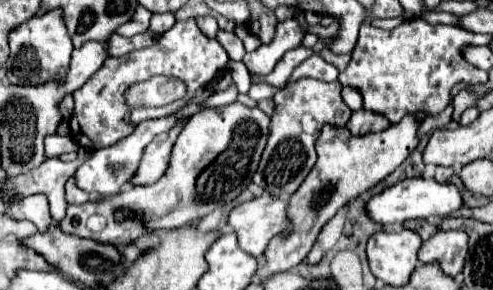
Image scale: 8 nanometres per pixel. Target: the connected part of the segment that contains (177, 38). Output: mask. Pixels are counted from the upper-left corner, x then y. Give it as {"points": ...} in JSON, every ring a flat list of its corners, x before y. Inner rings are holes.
{"points":[[187,19,187,21,177,21,169,31,165,31,155,45,139,49,139,51,131,51,125,57,109,57,105,59,103,67,91,75,91,79,79,87,73,93,75,99,75,107,73,107,73,115,69,119,69,129,71,129,71,137,85,149,103,149,103,147,111,147,113,143,119,143,123,137,131,135,131,131,135,127,129,127,129,123,125,123,125,115,127,115,127,107,123,103,123,91,129,87,129,83,133,81,145,81,151,75,169,75,169,77,179,77,185,81,187,85,187,97,183,99,181,105,166,105,161,109,139,109,131,113,133,125,141,123,153,117,165,117,169,113,175,113,181,110,183,105,187,105,189,99,193,99,195,91,201,87,207,87,217,73,221,73,221,69,227,67,227,53,225,49,219,45,217,39,209,39,207,35,203,35,203,31,197,27,195,19]]}

